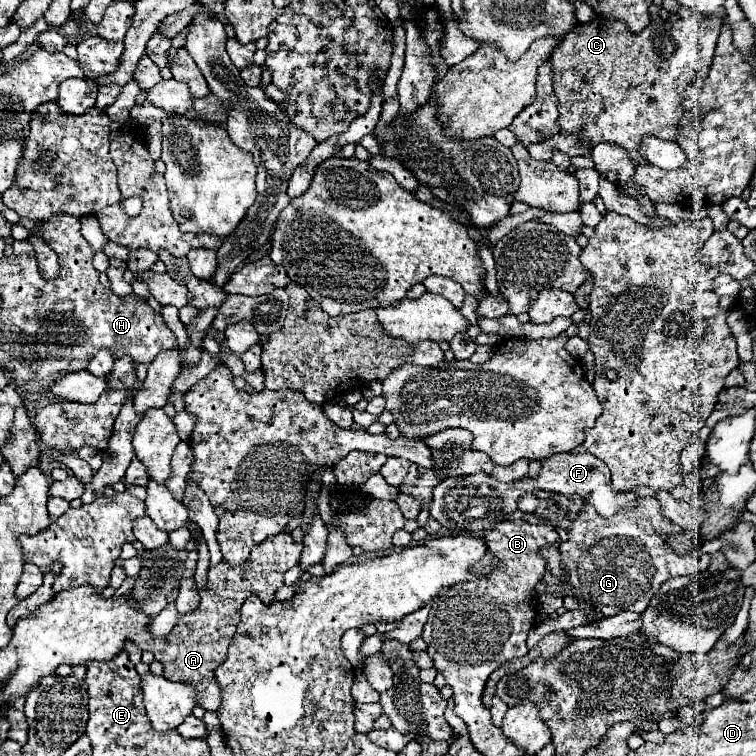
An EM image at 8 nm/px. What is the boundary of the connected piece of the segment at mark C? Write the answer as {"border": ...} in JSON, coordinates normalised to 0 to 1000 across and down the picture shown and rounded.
{"border":[[[923,16],[913,24],[860,29],[847,45],[833,45],[823,26],[796,26],[796,21],[788,21],[780,32],[765,32],[730,71],[733,122],[741,132],[738,161],[743,175],[767,177],[780,193],[794,188],[817,190],[831,198],[839,217],[854,217],[844,204],[849,180],[862,177],[878,185],[894,185],[897,161],[902,156],[902,122],[918,106],[931,106],[937,101],[952,34],[955,26],[950,26],[950,21],[923,21]]]}

